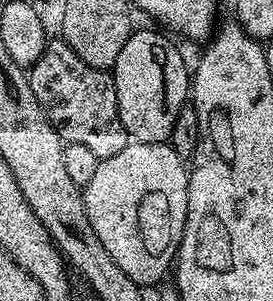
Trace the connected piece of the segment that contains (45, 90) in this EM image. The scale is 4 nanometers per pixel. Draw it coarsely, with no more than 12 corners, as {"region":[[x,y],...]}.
{"region":[[50,39],[27,75],[65,144],[131,143],[112,75]]}

